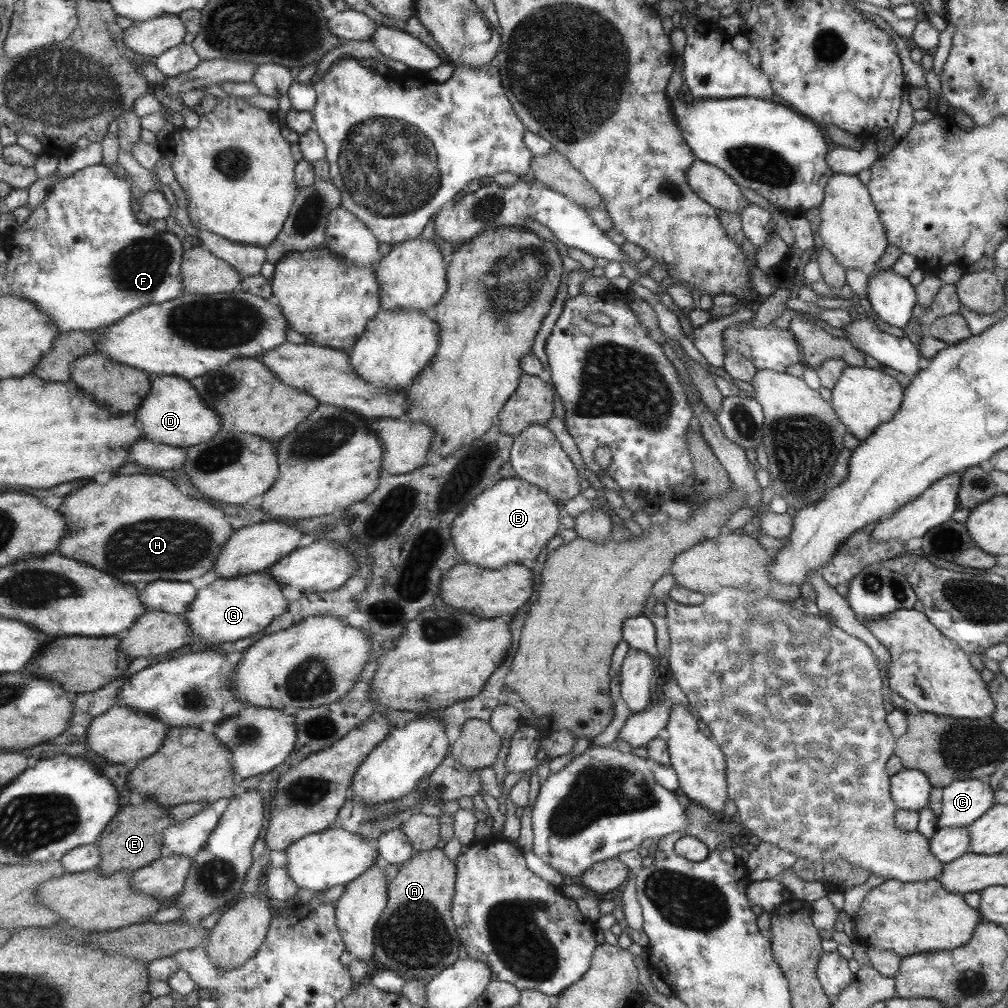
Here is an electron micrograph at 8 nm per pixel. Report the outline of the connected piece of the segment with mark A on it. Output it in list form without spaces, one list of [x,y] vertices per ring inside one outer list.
[[[433,847],[428,851],[413,852],[411,859],[403,864],[397,876],[387,886],[386,908],[379,916],[375,929],[373,958],[377,968],[397,970],[397,976],[404,981],[430,979],[457,960],[457,950],[460,950],[458,932],[454,922],[451,922],[450,914],[451,898],[454,898],[453,878],[457,878],[455,866],[449,862],[443,850]]]

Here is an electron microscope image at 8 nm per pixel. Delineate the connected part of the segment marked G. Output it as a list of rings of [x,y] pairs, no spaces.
[[[259,571],[235,578],[217,577],[204,588],[195,592],[195,598],[183,614],[190,625],[190,640],[197,638],[205,644],[231,642],[247,638],[269,626],[275,616],[287,610],[287,599],[282,595],[282,585],[274,580],[270,572]]]

